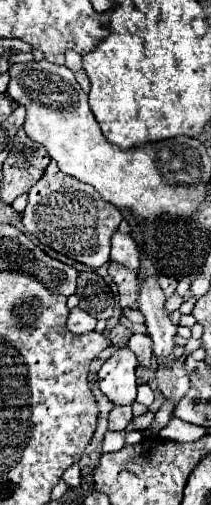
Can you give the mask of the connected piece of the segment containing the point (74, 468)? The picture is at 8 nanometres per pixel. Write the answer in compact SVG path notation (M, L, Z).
M71 465L65 473L63 473L63 479L65 479L65 483L71 487L71 489L75 489L75 487L79 487L81 485L81 473L79 473L79 465Z

